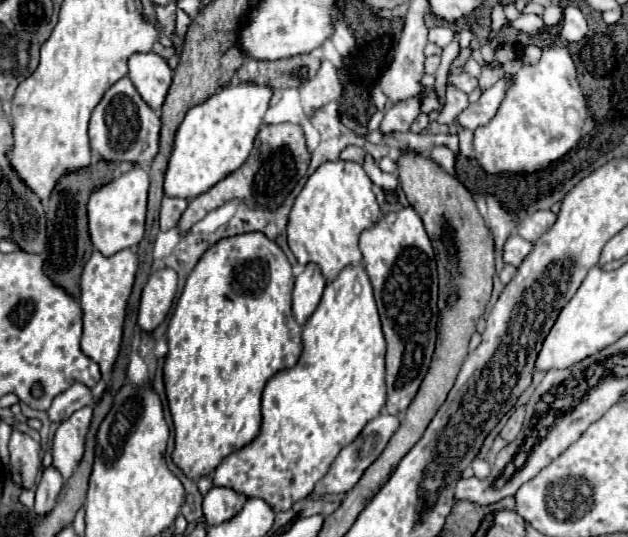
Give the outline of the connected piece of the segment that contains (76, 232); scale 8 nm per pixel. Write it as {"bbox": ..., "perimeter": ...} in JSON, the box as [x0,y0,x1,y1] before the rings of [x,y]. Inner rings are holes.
{"bbox":[45,161,115,297],"perimeter":[[[97,161],[93,165],[89,165],[87,169],[79,169],[75,173],[65,173],[49,201],[47,201],[47,259],[45,259],[45,271],[49,273],[49,277],[67,289],[69,295],[79,297],[79,277],[83,271],[83,265],[87,261],[87,257],[91,257],[93,253],[93,245],[91,245],[91,237],[89,237],[89,229],[87,229],[87,201],[89,195],[109,183],[113,179],[113,169],[115,163],[113,161]]]}

